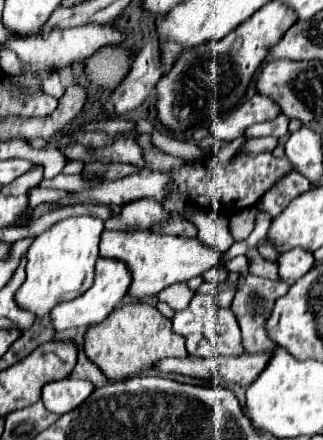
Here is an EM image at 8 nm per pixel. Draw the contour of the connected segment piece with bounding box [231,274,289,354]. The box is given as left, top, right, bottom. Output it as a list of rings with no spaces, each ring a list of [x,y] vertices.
[[[251,274],[237,288],[237,294],[231,302],[231,310],[237,316],[237,322],[241,326],[241,340],[243,340],[243,348],[245,348],[247,354],[251,354],[251,352],[269,352],[269,350],[277,348],[277,344],[269,338],[269,334],[265,330],[265,322],[267,322],[267,318],[273,310],[275,300],[285,296],[287,290],[289,290],[289,286],[285,282],[273,282],[273,280],[251,276]]]

